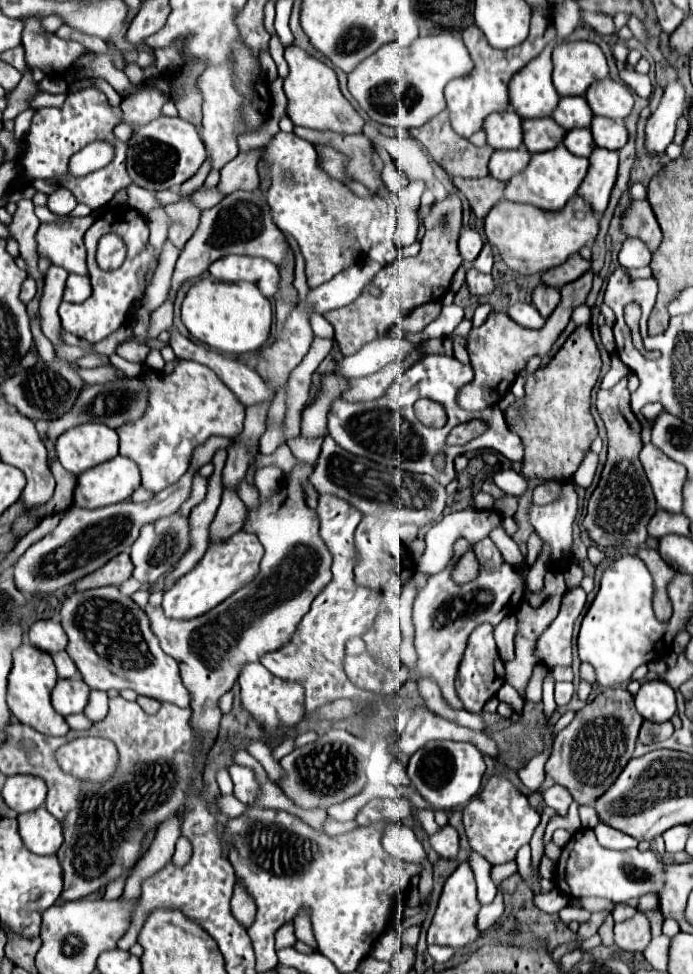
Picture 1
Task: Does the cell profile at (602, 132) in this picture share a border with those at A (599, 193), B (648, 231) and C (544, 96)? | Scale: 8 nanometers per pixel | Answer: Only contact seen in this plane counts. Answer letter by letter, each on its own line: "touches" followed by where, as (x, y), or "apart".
A: touches (606, 148)
B: apart
C: apart

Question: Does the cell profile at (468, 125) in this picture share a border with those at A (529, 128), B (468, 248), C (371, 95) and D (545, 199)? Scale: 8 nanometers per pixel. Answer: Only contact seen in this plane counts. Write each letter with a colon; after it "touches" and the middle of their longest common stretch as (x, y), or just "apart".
A: apart
B: apart
C: touches (471, 58)
D: apart

